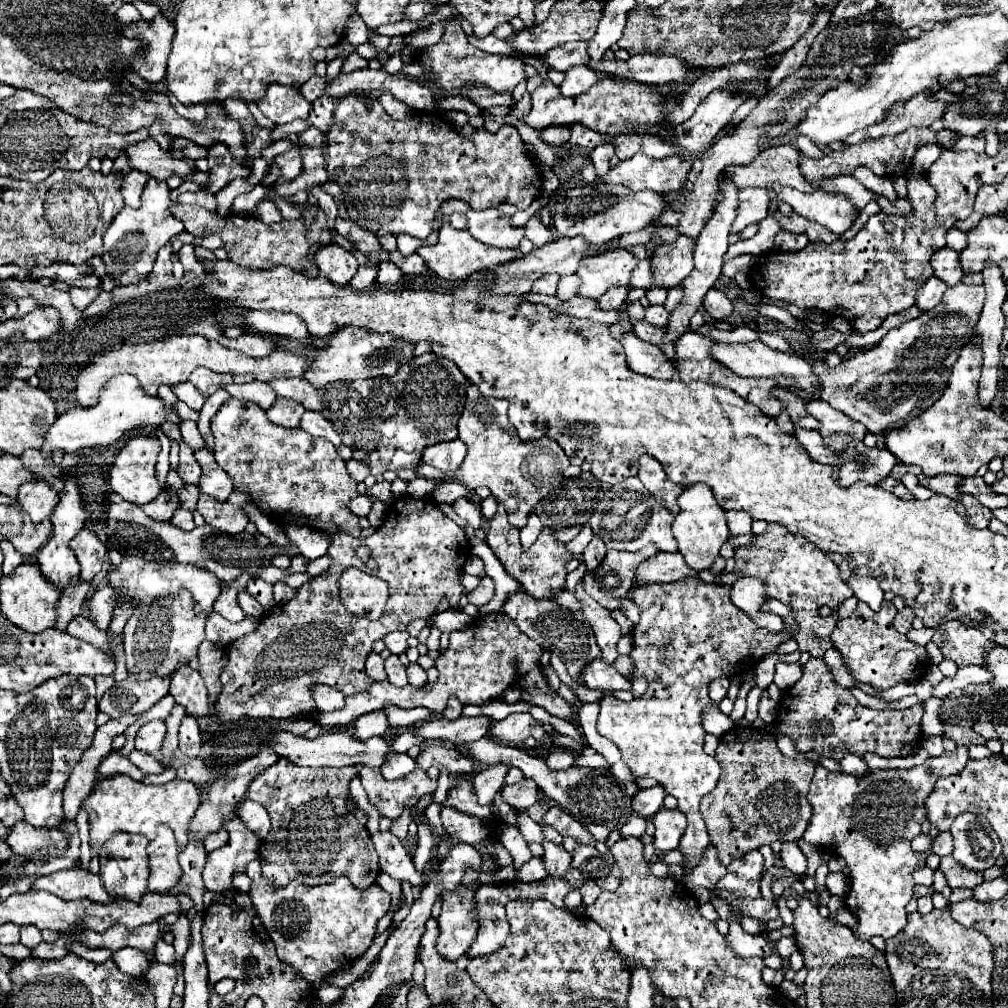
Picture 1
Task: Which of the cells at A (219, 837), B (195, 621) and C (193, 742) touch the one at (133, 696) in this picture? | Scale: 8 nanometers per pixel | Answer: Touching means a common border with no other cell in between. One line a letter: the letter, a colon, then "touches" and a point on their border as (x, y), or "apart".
A: apart
B: touches (149, 678)
C: apart

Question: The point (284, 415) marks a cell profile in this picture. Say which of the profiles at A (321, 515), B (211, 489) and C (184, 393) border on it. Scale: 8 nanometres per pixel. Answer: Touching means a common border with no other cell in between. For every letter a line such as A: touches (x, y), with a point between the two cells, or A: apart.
A: touches (277, 424)
B: apart
C: apart

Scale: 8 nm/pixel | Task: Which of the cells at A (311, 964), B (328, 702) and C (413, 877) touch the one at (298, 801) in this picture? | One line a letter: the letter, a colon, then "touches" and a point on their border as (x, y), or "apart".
A: touches (307, 884)
B: apart
C: touches (376, 852)

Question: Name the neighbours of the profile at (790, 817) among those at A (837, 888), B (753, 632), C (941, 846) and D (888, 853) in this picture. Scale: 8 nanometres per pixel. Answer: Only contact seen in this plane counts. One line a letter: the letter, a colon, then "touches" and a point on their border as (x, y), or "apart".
A: apart
B: touches (704, 795)
C: apart
D: touches (807, 802)

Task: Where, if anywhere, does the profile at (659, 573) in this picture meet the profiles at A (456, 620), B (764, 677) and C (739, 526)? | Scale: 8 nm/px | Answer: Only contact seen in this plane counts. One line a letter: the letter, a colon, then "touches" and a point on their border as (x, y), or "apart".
A: apart
B: apart
C: apart

